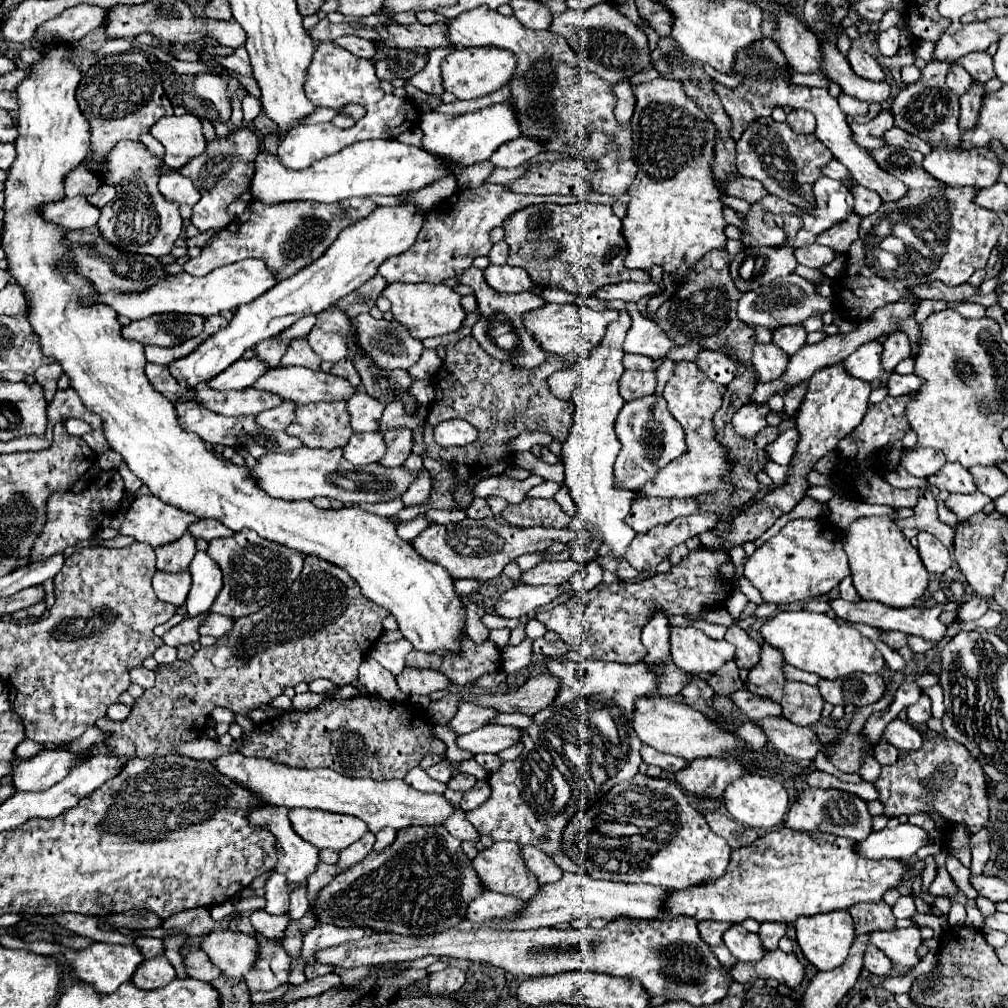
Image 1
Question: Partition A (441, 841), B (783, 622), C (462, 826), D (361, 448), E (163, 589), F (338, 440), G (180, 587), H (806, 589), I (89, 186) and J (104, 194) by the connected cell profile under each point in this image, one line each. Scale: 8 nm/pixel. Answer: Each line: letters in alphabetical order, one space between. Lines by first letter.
A
B
C
D
E G
F
H
I
J

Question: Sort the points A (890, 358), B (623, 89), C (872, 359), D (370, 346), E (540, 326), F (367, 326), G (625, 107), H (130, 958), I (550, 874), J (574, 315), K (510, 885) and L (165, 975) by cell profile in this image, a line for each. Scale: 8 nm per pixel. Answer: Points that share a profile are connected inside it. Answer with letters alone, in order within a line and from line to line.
A
B G
C
D F
E J
H
I
K
L

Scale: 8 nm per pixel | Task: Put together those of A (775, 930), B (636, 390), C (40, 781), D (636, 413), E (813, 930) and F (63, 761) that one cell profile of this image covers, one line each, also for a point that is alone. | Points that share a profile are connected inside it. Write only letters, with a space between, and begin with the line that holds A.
A
B
C F
D
E

